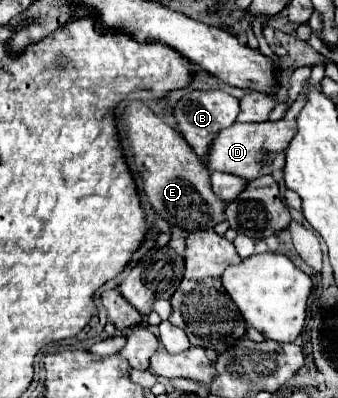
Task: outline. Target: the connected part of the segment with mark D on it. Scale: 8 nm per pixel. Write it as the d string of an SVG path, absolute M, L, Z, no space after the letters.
M288 109L288 115L280 121L266 121L266 123L234 123L232 127L220 131L220 135L214 139L210 147L210 155L206 159L206 165L210 171L226 171L232 175L240 175L242 179L256 179L264 171L264 165L260 165L260 153L280 153L286 151L290 145L290 139L296 135L296 117L292 109Z

